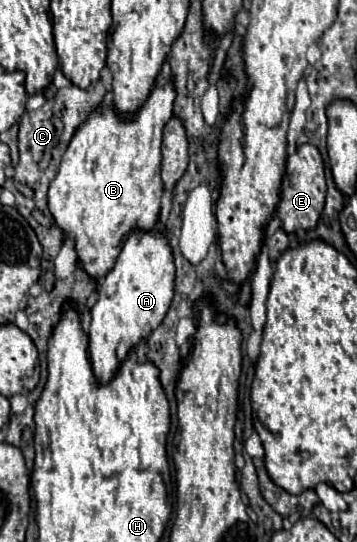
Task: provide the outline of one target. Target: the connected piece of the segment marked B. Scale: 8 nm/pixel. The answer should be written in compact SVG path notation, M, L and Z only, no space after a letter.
M170 81L164 87L154 87L152 95L140 107L132 121L120 121L118 113L110 107L104 115L94 111L90 119L74 133L64 157L62 165L50 183L48 189L48 209L60 225L60 231L66 237L74 237L74 249L78 253L78 263L84 265L84 271L92 281L102 281L124 245L124 241L134 233L142 231L148 233L158 223L160 201L162 201L162 179L160 179L160 143L162 143L162 129L172 119L172 103L176 91Z

